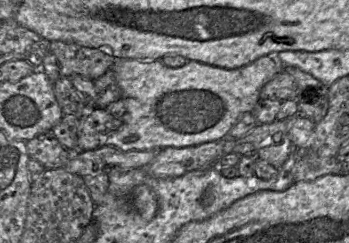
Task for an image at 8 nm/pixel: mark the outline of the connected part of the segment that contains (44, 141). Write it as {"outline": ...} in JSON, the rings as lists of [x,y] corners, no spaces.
{"outline":[[[52,131],[27,141],[26,146],[30,159],[41,163],[45,169],[63,168],[72,155],[59,143]]]}

